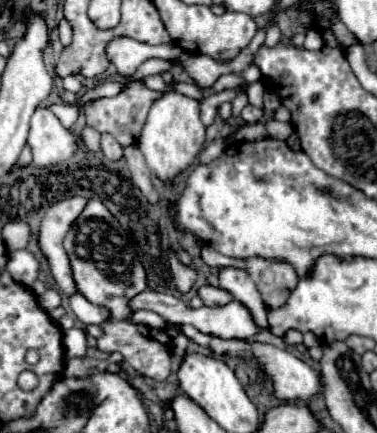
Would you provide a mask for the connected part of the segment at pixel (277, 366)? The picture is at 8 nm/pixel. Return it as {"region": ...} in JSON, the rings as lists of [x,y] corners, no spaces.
{"region":[[[182,325],[180,331],[182,331],[188,339],[194,339],[196,343],[212,349],[216,355],[228,353],[228,355],[242,355],[242,357],[248,357],[248,359],[256,357],[256,359],[260,361],[260,365],[264,367],[264,371],[274,379],[274,393],[276,393],[278,399],[304,399],[304,401],[308,401],[308,399],[312,399],[312,397],[318,393],[318,389],[320,389],[316,371],[314,371],[308,363],[304,363],[302,359],[290,355],[290,353],[284,351],[284,349],[278,349],[278,347],[274,347],[274,345],[262,345],[262,343],[246,343],[246,341],[238,341],[238,339],[224,341],[224,339],[208,337],[208,335],[196,331],[192,325]]]}

